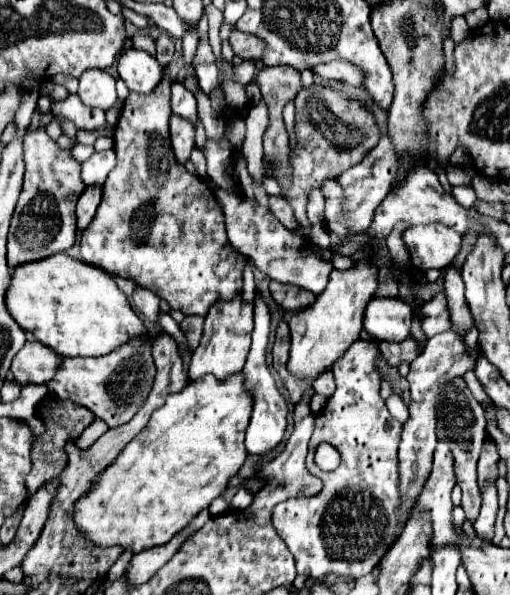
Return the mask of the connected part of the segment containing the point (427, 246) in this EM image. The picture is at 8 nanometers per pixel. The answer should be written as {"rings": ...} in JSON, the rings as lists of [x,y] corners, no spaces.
{"rings":[[[443,224],[411,226],[405,232],[405,244],[411,252],[413,266],[419,270],[443,270],[453,264],[461,250],[461,236]]]}

